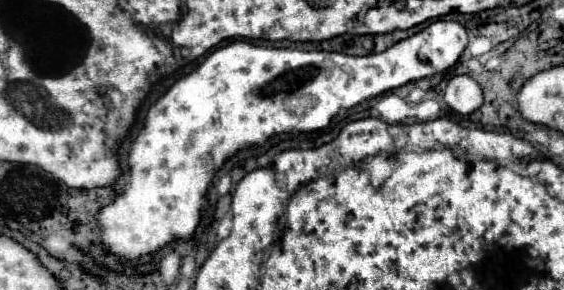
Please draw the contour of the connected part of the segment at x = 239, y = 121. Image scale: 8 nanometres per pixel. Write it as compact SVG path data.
M439 19L439 21L433 21L431 25L427 25L423 31L417 31L415 35L411 35L411 37L407 37L407 39L391 45L387 51L383 51L383 53L371 53L371 55L363 55L363 57L353 57L353 55L345 55L345 53L327 53L327 51L322 50L259 47L259 45L253 45L244 39L236 39L233 43L225 45L225 47L215 49L211 55L207 55L207 59L195 71L191 71L189 75L185 75L177 83L173 83L173 87L155 105L151 105L151 109L147 113L145 127L139 133L139 137L135 139L135 143L131 145L131 151L129 151L129 167L131 167L129 183L127 183L125 191L111 205L107 205L107 207L103 207L99 211L99 225L101 225L105 249L111 251L111 253L115 253L119 259L129 259L131 263L141 263L141 261L149 261L151 253L155 253L159 247L167 245L175 237L189 239L193 235L199 219L201 219L201 209L207 205L205 193L207 193L207 187L211 183L213 173L235 151L239 151L243 147L251 147L251 145L261 145L261 143L265 143L275 133L287 133L287 131L293 131L293 129L295 131L317 131L317 129L323 129L339 113L339 109L351 109L357 103L361 103L363 99L371 99L371 97L383 95L383 93L387 93L391 89L397 89L397 87L401 87L401 85L405 85L409 81L417 81L417 79L423 79L423 77L431 77L431 75L435 75L439 71L445 71L447 67L451 67L451 65L457 63L457 59L463 53L465 45L467 45L467 31L463 29L463 25L459 25L457 21Z

